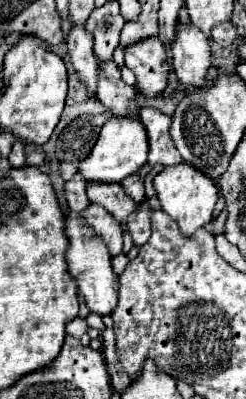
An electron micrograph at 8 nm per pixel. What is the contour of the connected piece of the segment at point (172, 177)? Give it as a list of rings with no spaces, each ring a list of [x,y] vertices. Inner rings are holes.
[[[188,163],[164,167],[154,179],[154,189],[158,193],[162,211],[168,213],[178,223],[178,227],[184,235],[192,235],[196,229],[204,227],[208,221],[212,221],[212,211],[218,201],[218,187],[212,179],[208,179],[196,167],[190,167]]]

